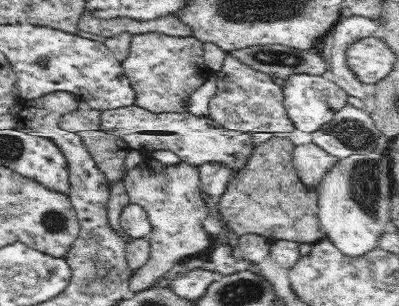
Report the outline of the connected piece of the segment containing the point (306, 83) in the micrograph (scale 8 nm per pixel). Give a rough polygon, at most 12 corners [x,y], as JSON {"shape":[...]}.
{"shape":[[294,74],[283,86],[295,128],[316,132],[347,102],[328,75]]}

